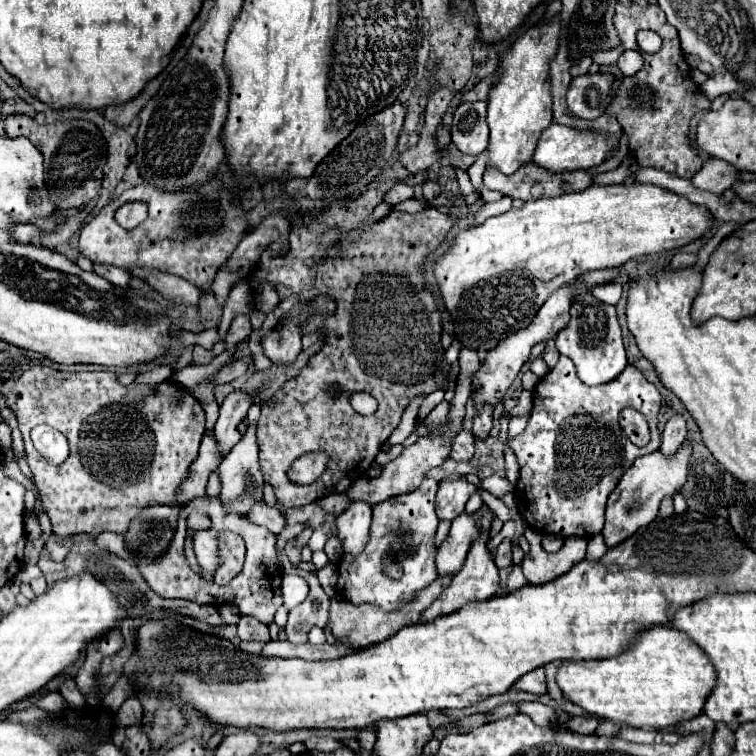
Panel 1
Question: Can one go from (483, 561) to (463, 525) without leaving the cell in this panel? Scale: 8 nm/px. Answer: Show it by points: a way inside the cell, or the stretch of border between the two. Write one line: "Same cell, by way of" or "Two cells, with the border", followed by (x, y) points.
Two cells, with the border (452, 576), (459, 574), (459, 571), (465, 564), (467, 553), (471, 548), (471, 541), (479, 536), (475, 514)

